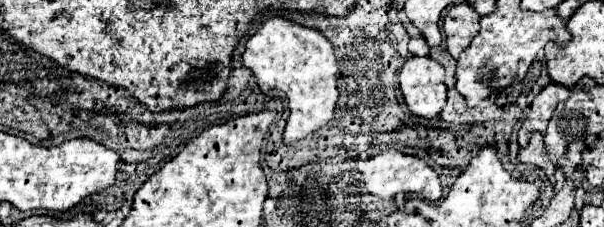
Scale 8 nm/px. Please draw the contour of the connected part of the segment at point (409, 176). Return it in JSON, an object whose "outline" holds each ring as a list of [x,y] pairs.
{"outline":[[[387,149],[381,151],[375,157],[369,159],[357,159],[357,171],[363,173],[363,183],[367,187],[367,191],[371,191],[373,195],[381,197],[381,199],[389,199],[395,197],[397,193],[419,193],[429,201],[437,201],[441,197],[441,181],[439,175],[433,171],[431,165],[427,165],[421,157],[417,155],[409,155],[409,153],[401,153],[397,149]]]}

